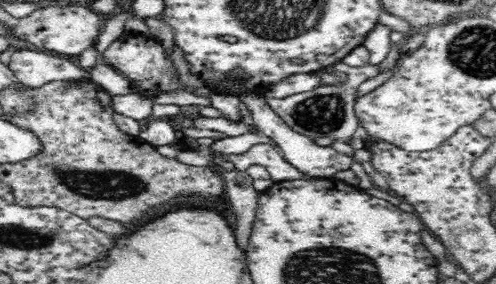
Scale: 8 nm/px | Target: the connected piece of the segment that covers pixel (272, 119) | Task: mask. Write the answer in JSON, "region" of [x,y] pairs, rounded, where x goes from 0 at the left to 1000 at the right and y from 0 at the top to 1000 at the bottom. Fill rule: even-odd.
{"region":[[[506,324],[506,331],[482,338],[482,345],[488,363],[506,377],[510,440],[516,458],[526,458],[550,500],[548,507],[554,507],[575,570],[587,574],[607,613],[621,620],[621,627],[673,627],[671,620],[679,606],[704,599],[712,570],[724,570],[726,577],[746,570],[746,532],[740,521],[716,528],[712,549],[696,549],[667,511],[641,514],[629,486],[591,458],[560,401],[554,401],[538,363],[534,338],[516,338],[514,324]]]}

